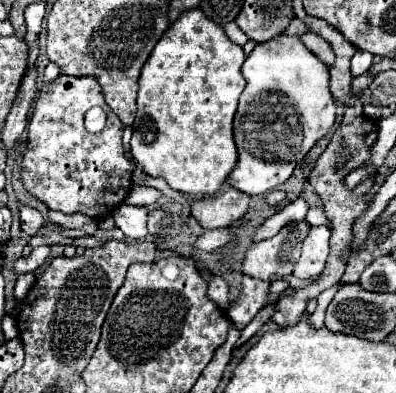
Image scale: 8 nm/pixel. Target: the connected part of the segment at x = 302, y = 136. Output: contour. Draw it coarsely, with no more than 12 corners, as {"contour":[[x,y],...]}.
{"contour":[[282,33],[246,57],[228,183],[282,185],[332,129],[328,65]]}

